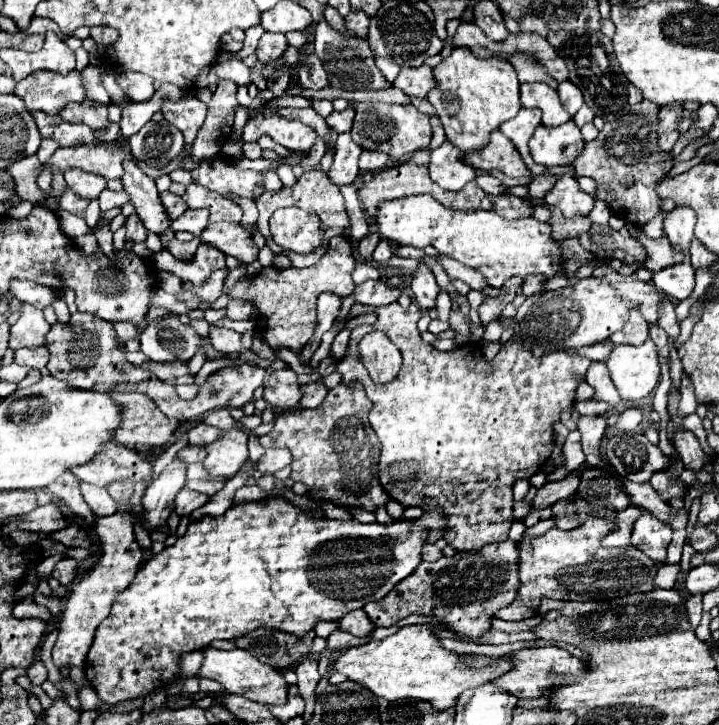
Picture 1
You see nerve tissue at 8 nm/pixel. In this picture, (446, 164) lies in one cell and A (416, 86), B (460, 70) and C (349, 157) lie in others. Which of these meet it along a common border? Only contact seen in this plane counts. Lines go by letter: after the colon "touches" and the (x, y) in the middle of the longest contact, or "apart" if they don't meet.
A: apart
B: touches (455, 146)
C: apart

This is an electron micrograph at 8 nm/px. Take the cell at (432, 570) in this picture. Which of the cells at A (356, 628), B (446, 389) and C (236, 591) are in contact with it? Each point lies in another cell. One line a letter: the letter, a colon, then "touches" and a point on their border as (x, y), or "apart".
A: touches (369, 617)
B: touches (483, 546)
C: touches (394, 586)

